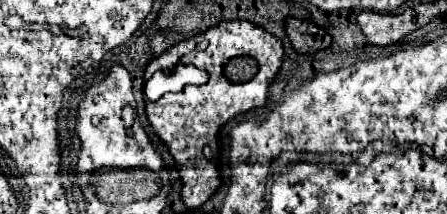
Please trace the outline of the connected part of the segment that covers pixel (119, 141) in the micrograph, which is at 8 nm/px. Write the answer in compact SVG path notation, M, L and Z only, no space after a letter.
M113 64L109 74L101 82L85 90L79 102L79 110L75 116L75 132L81 140L81 148L77 154L79 164L74 173L78 180L88 180L91 183L90 173L95 169L125 169L127 166L144 166L156 171L164 168L165 164L161 156L151 146L149 136L145 134L140 122L135 122L130 132L125 128L121 120L121 108L125 104L135 106L135 98L131 94L131 78L129 78L129 72L121 64Z

